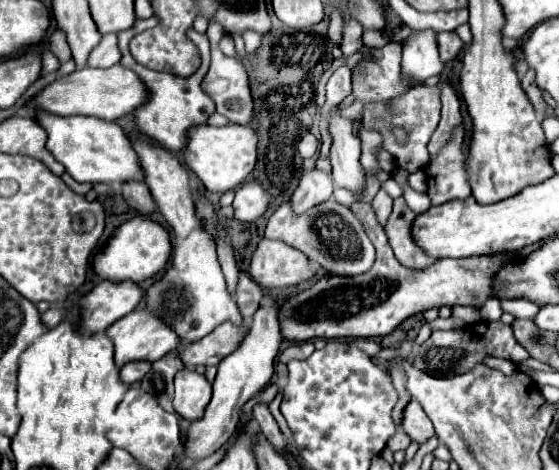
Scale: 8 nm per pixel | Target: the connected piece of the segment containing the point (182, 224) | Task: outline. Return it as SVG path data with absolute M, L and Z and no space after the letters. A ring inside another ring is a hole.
M129 137L129 141L137 151L141 169L145 173L145 183L161 215L167 219L167 225L175 235L173 241L175 253L171 257L171 263L163 279L147 289L145 309L161 315L179 333L179 337L187 341L199 341L223 321L241 323L237 303L227 293L225 277L221 273L211 237L203 231L201 221L195 215L195 201L189 189L187 171L183 169L183 165L177 161L175 155L169 155L169 151L161 151L161 147L157 147L155 143L141 141L139 137Z

